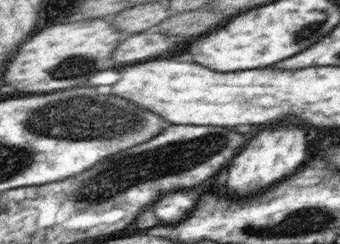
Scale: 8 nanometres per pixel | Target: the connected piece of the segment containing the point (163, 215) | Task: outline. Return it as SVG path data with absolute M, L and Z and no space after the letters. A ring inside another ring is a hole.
M194 191L168 193L162 199L156 199L152 210L161 224L179 223L195 208L197 199L198 195Z

